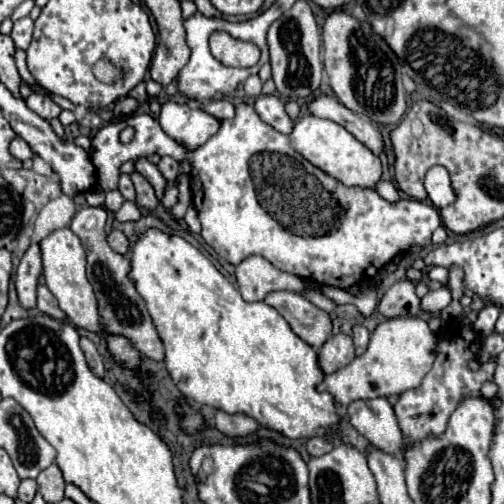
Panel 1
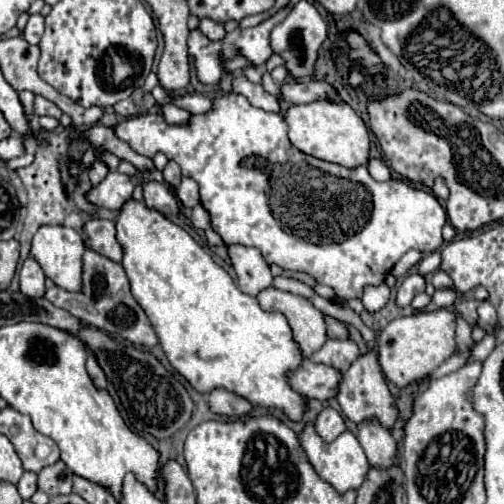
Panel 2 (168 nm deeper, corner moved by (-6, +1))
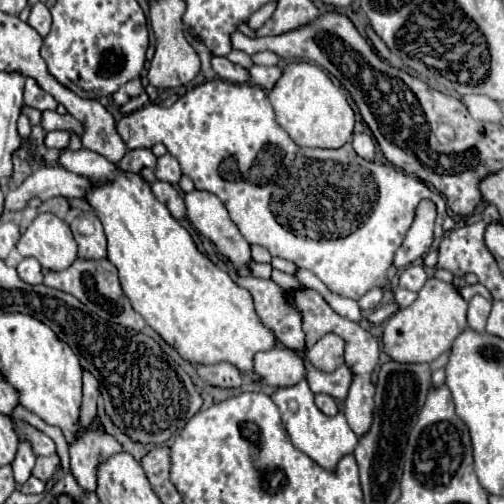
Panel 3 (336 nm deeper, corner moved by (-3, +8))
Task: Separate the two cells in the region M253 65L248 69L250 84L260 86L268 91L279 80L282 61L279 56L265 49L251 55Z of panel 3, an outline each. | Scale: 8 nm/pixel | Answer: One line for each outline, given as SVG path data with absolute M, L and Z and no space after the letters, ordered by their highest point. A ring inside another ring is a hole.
M267 49L261 52L257 52L256 54L252 54L251 61L253 64L263 66L278 66L282 64L279 56L276 56L276 54L268 51Z
M253 64L248 69L250 84L260 86L268 91L275 86L275 81L279 80L281 65L263 66Z

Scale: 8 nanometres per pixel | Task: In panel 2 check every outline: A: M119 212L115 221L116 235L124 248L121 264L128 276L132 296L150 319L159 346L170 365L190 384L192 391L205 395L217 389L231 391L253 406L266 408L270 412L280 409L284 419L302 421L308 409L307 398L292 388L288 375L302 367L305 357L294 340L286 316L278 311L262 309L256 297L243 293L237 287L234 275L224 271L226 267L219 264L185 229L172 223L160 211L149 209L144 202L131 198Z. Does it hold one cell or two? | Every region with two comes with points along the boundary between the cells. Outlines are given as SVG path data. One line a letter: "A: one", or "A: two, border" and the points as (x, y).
A: one

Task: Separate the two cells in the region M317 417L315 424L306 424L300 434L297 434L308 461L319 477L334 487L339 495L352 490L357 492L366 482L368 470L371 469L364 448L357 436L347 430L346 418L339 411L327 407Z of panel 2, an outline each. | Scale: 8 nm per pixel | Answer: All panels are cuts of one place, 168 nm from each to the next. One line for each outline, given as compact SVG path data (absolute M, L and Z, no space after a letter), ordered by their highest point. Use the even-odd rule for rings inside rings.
M327 407L319 415L315 422L315 430L325 443L332 443L344 431L347 431L346 418L331 407Z
M306 424L297 436L302 449L304 449L306 456L308 456L308 461L314 467L314 471L316 471L323 481L334 487L334 490L339 495L345 495L347 491L352 490L357 492L366 482L368 470L371 469L371 465L357 436L354 436L351 431L344 431L332 443L325 443L318 436L318 433L316 433L315 424Z

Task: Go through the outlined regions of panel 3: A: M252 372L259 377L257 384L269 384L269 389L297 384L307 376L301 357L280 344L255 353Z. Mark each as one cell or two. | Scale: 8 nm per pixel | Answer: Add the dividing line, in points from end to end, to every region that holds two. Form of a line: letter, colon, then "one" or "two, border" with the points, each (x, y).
A: one

